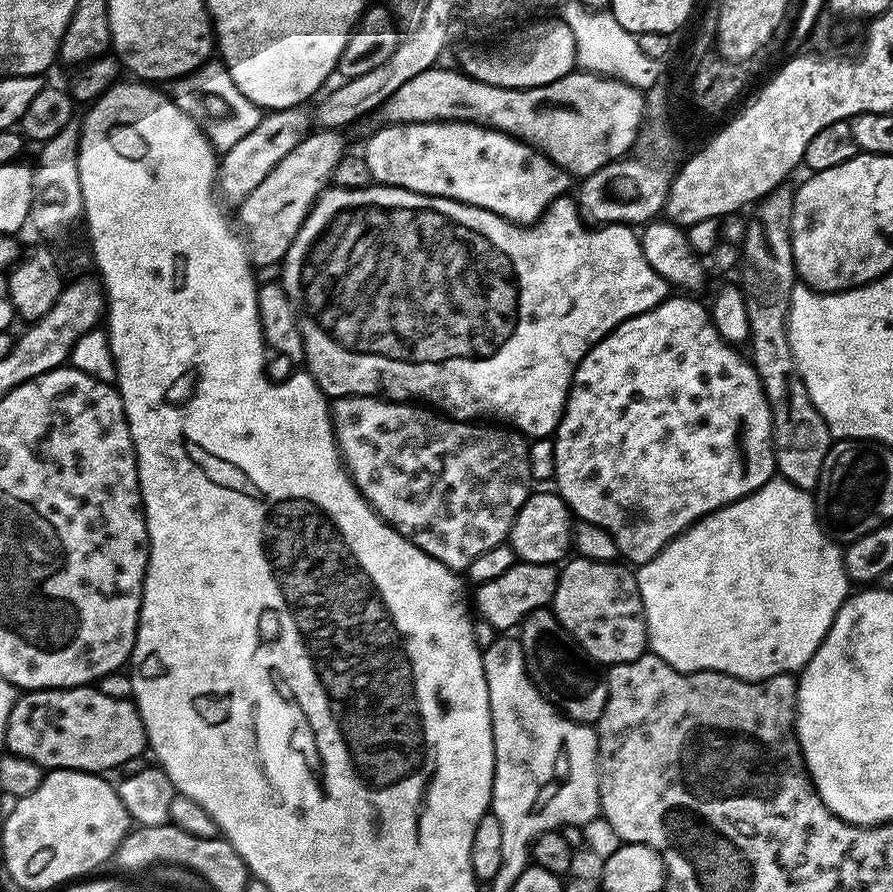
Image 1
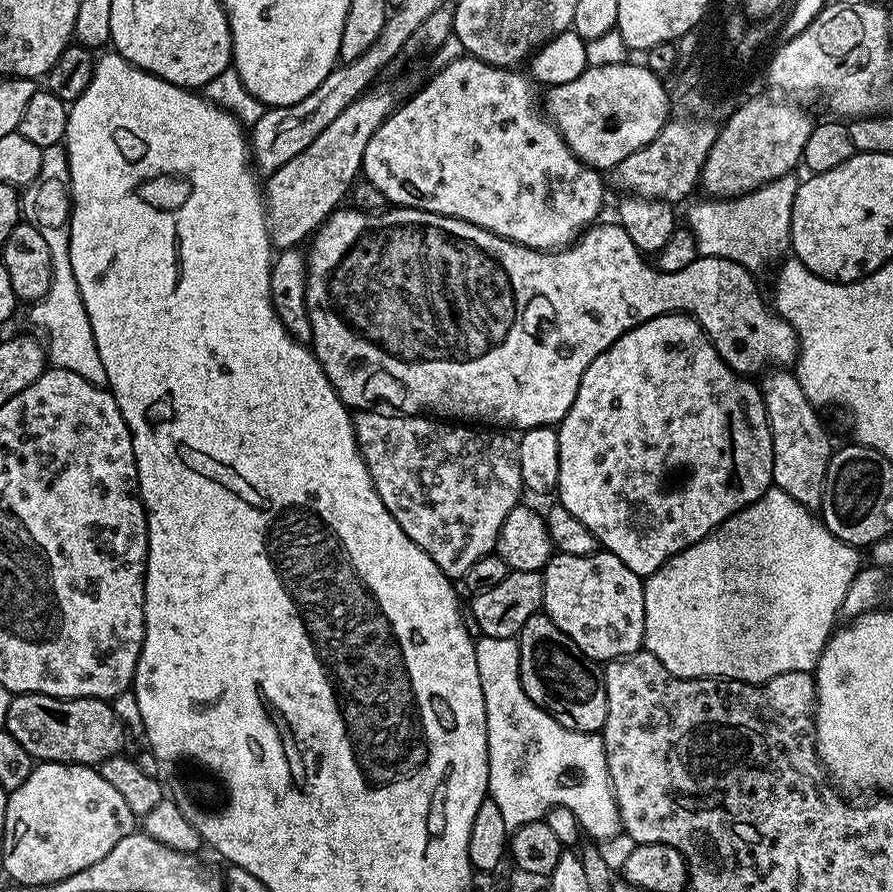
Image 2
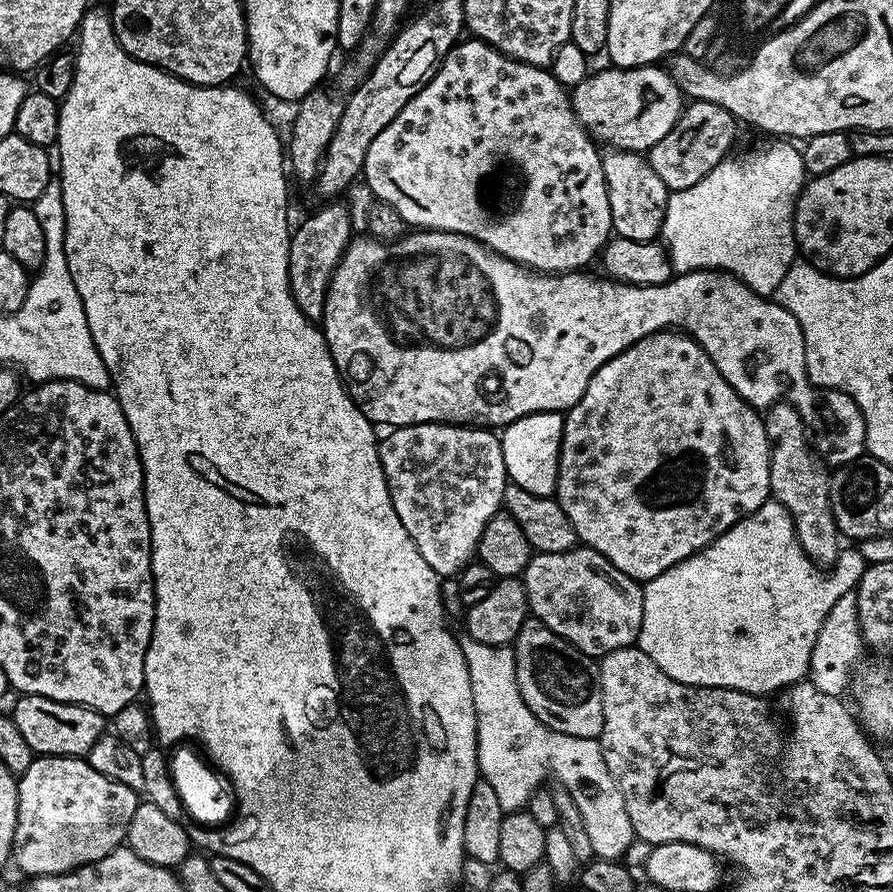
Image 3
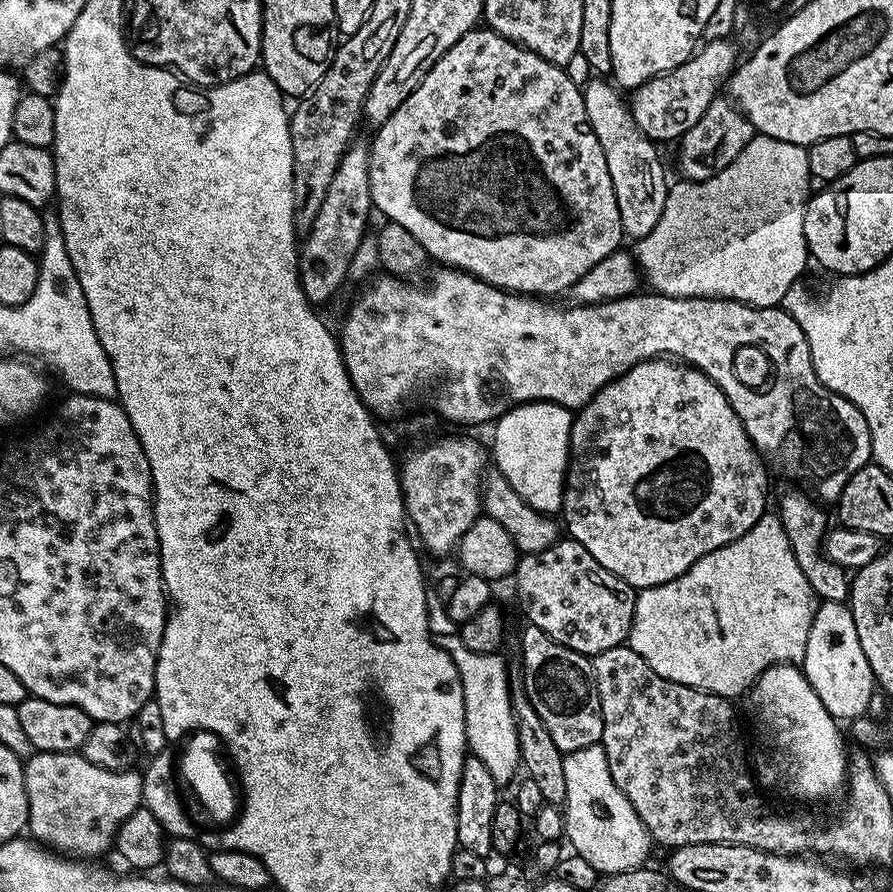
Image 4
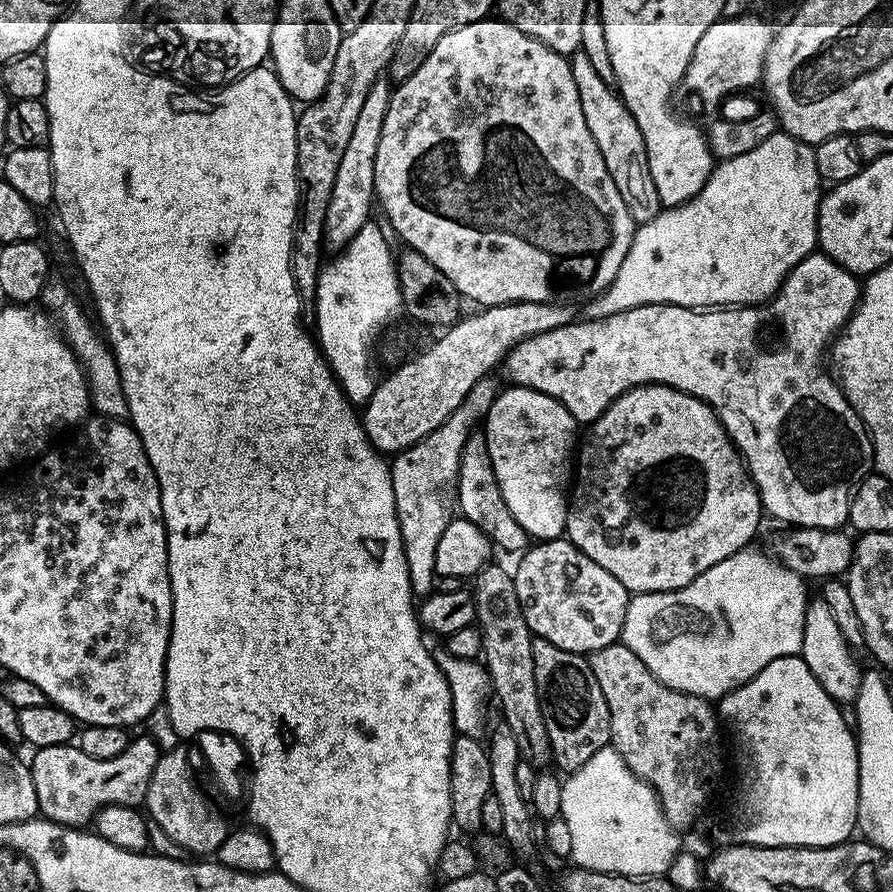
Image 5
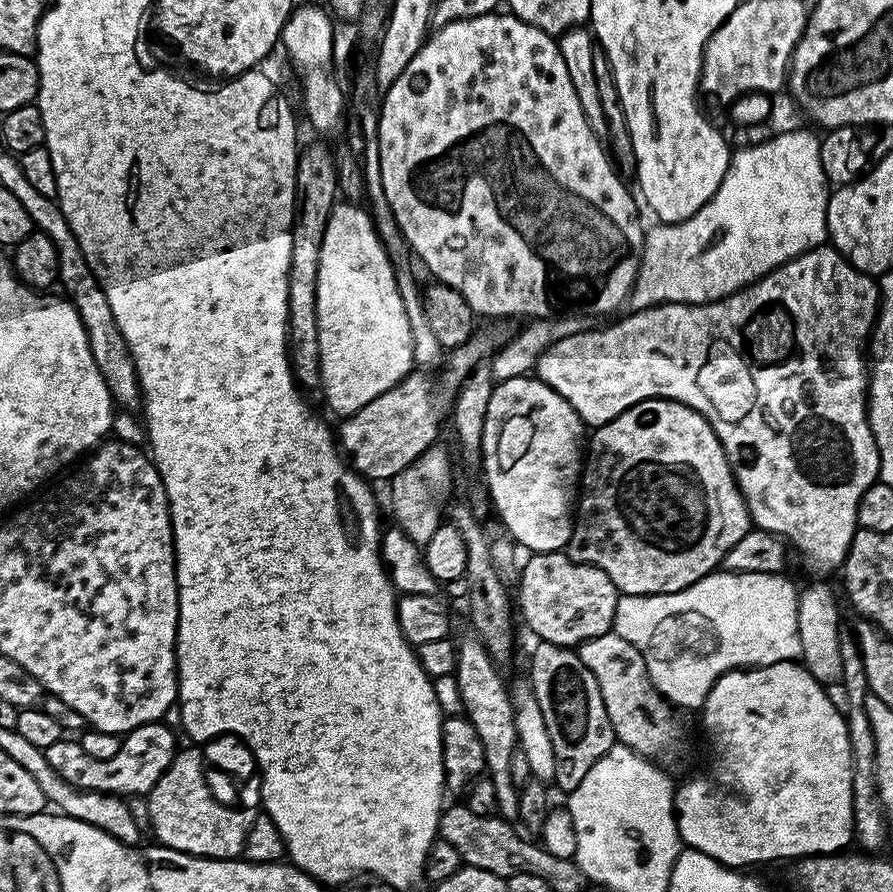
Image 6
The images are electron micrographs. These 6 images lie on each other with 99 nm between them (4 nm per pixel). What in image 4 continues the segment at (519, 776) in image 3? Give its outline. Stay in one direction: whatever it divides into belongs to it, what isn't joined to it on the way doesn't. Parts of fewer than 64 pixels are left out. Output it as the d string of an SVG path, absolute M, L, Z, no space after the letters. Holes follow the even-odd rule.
M456 634L446 637L445 640L441 639L439 646L442 650L446 650L446 654L450 654L462 682L467 751L485 764L486 770L494 774L496 781L504 782L512 779L515 781L516 768L518 772L521 767L520 746L512 709L510 675L508 676L508 668L504 665L503 658L500 654L496 654L491 657L492 664L484 664L485 653L466 650L466 646ZM603 744L567 753L564 769L567 800L564 830L567 843L572 843L571 851L586 858L599 874L641 867L647 861L644 859L648 856L648 847L653 847L654 841L634 806L630 806L626 794L622 794L614 778L610 778Z

